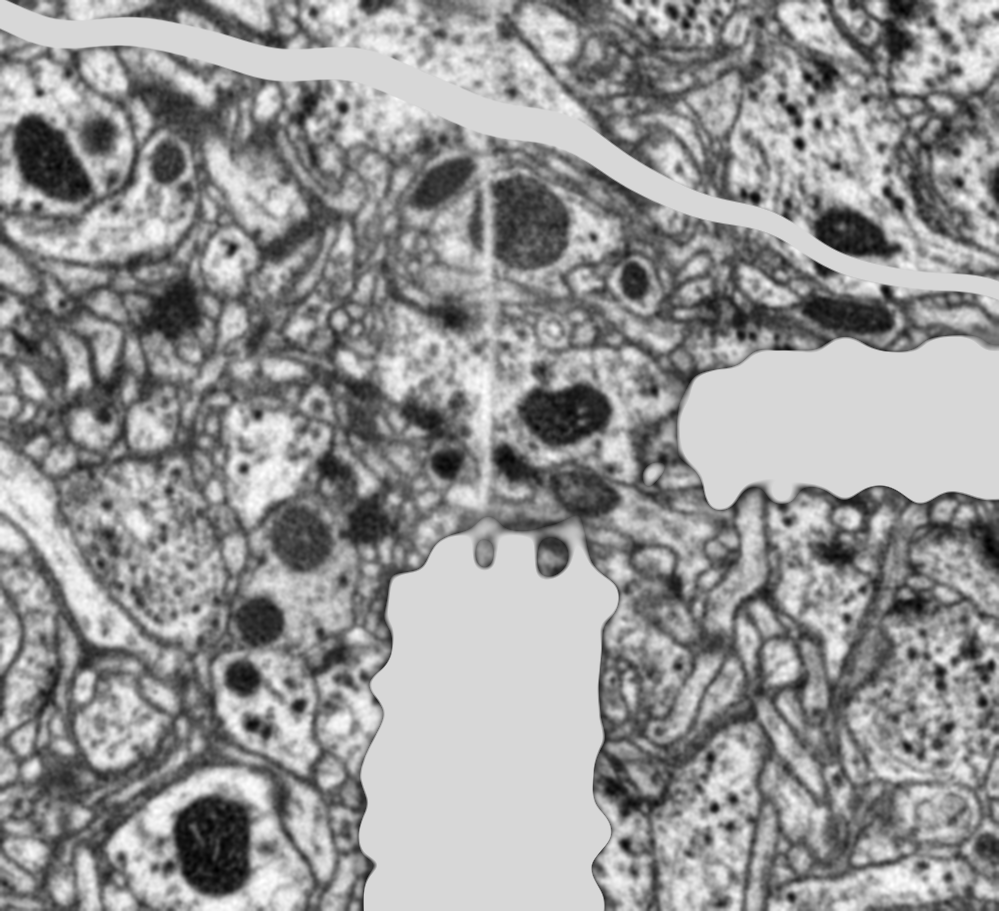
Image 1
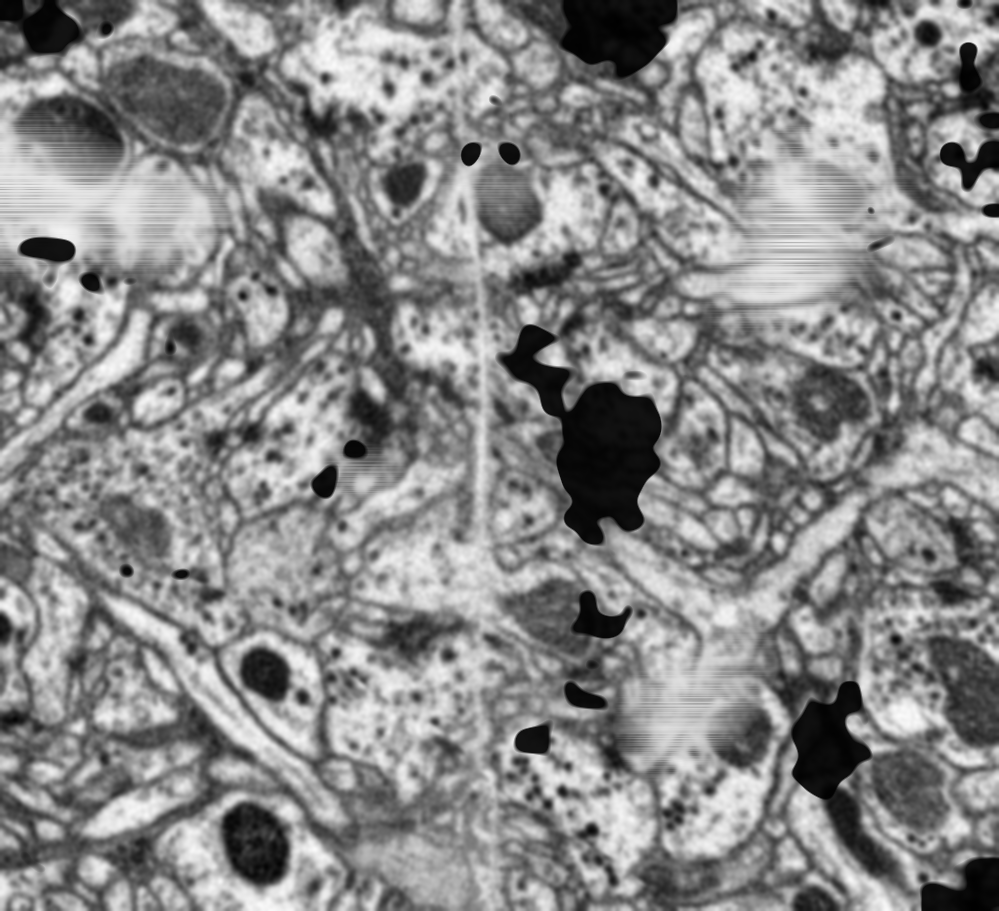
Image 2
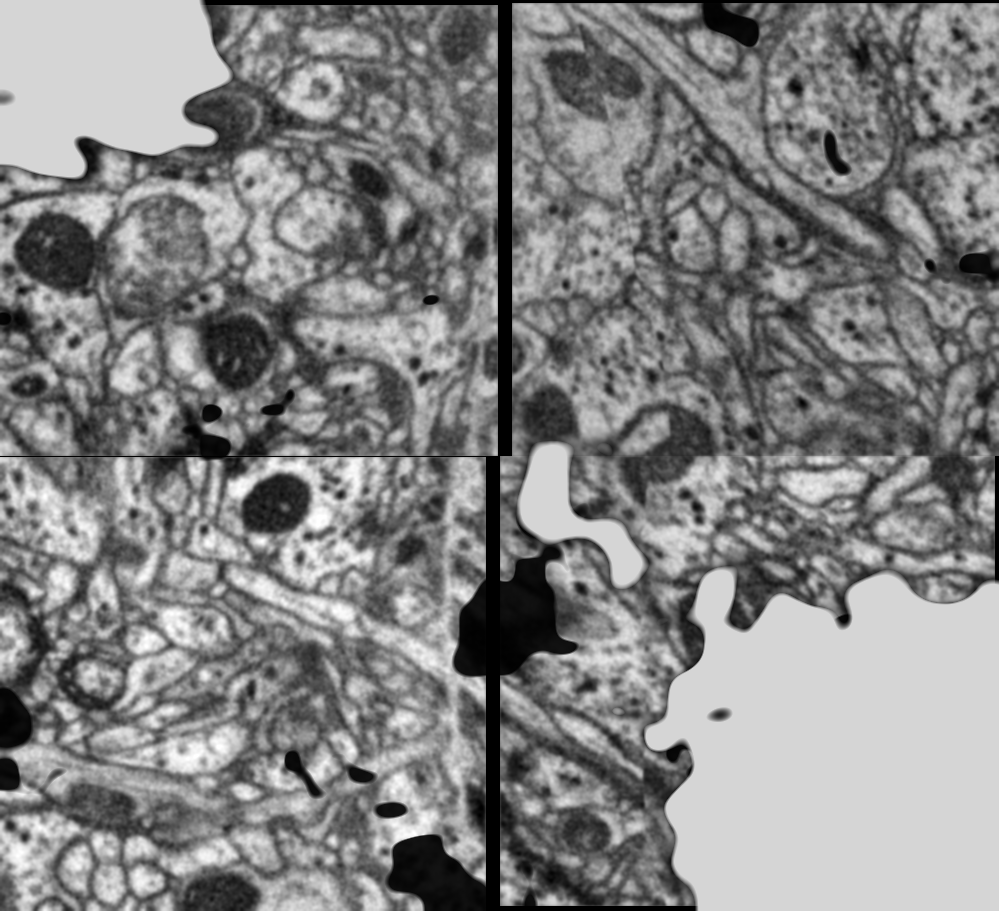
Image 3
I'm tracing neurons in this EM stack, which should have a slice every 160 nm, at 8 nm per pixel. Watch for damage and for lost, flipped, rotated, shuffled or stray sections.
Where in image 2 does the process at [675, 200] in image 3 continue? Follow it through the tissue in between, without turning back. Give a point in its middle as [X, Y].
[621, 238]

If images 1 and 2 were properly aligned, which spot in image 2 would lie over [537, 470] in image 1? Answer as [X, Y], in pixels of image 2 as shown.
[531, 435]

